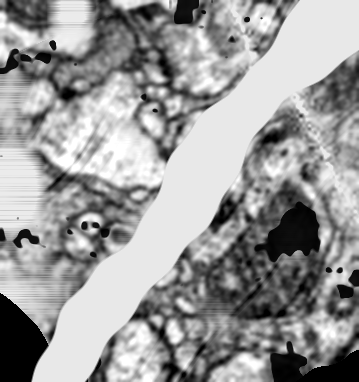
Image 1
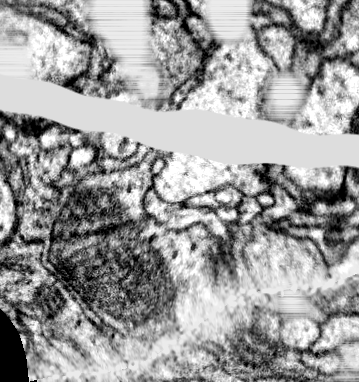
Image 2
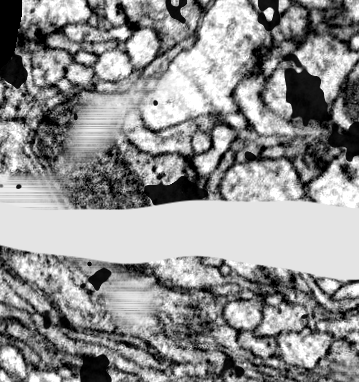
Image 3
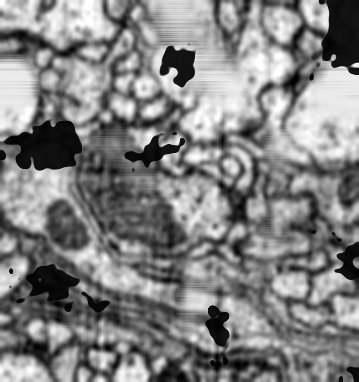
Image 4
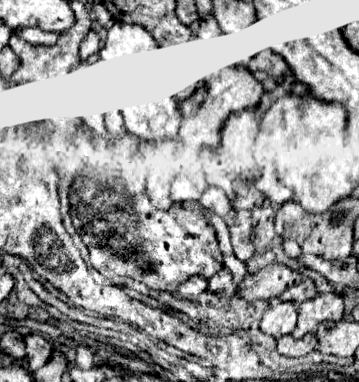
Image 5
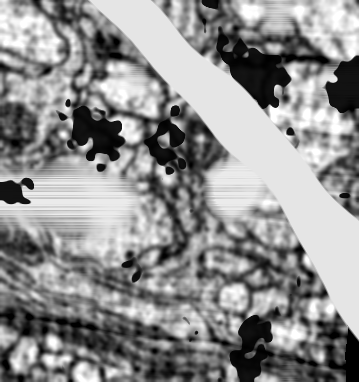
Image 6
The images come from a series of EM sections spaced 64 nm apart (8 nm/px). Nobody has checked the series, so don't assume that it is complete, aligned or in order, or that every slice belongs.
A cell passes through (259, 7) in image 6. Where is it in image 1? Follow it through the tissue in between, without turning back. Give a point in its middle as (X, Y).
(35, 96)

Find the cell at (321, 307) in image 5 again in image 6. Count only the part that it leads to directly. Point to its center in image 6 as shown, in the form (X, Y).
(272, 301)

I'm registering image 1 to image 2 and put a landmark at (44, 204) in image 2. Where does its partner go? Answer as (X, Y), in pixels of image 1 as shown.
(225, 322)

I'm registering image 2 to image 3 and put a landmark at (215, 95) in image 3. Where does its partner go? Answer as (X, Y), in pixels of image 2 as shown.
(229, 176)

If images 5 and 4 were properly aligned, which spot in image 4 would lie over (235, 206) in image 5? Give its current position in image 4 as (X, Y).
(248, 166)

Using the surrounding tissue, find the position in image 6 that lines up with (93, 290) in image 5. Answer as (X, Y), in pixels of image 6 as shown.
(56, 278)

